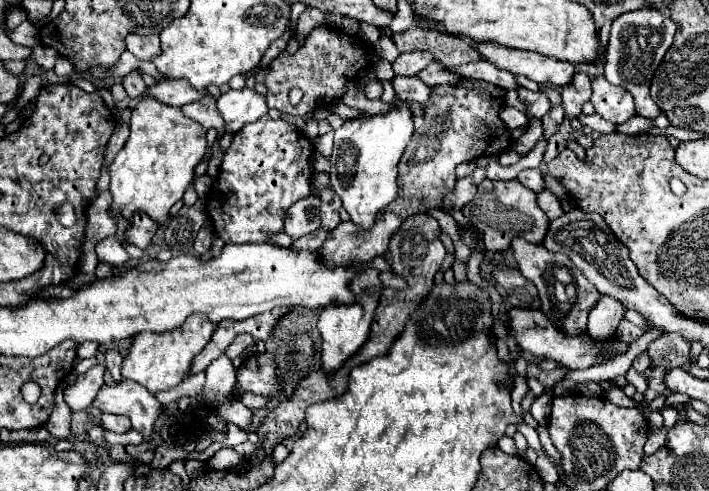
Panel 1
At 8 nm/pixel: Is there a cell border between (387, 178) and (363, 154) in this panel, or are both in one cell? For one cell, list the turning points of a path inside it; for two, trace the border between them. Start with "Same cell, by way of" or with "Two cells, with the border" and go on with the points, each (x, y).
Same cell, by way of (380, 161)

